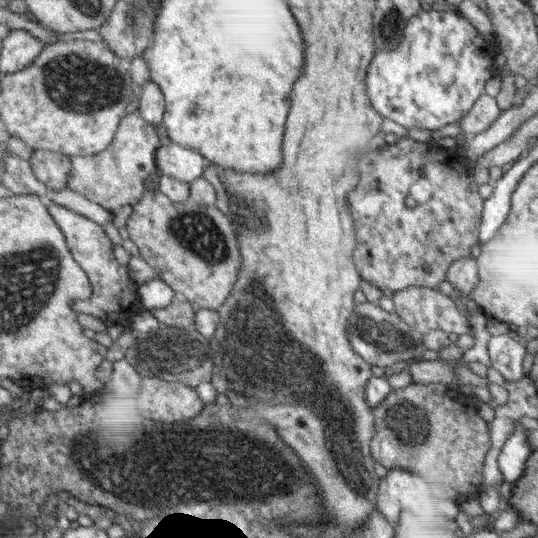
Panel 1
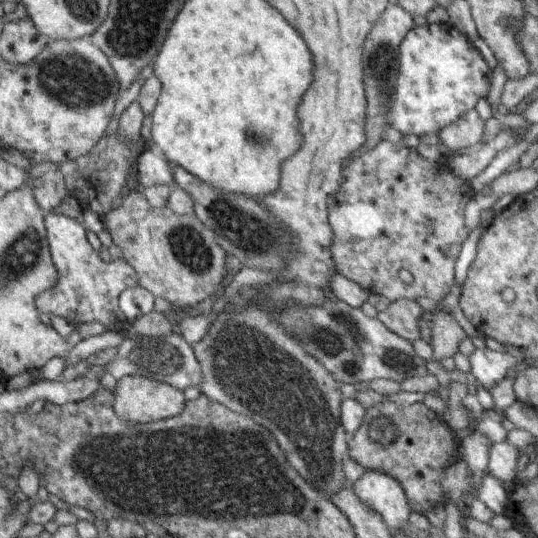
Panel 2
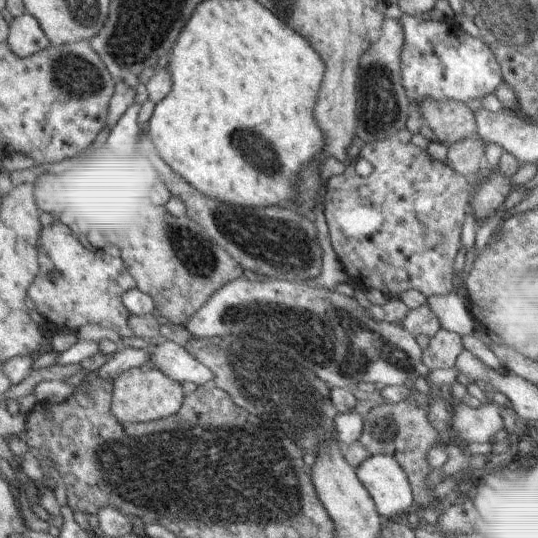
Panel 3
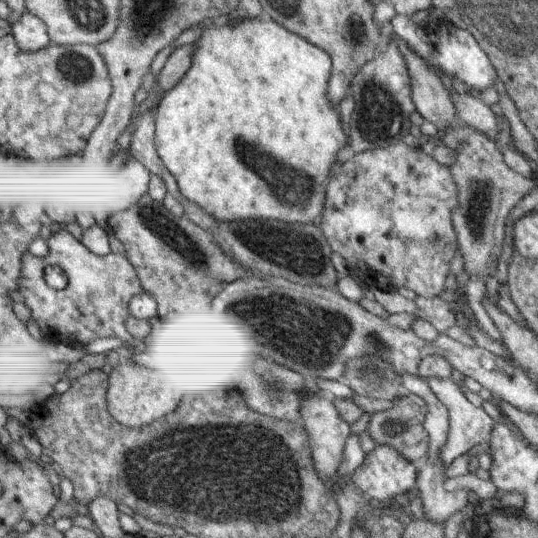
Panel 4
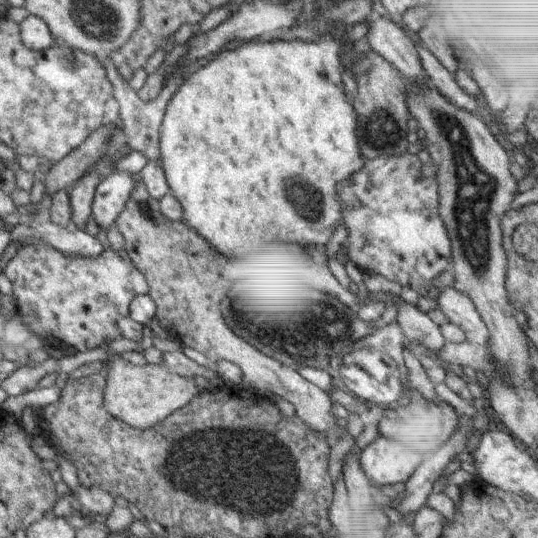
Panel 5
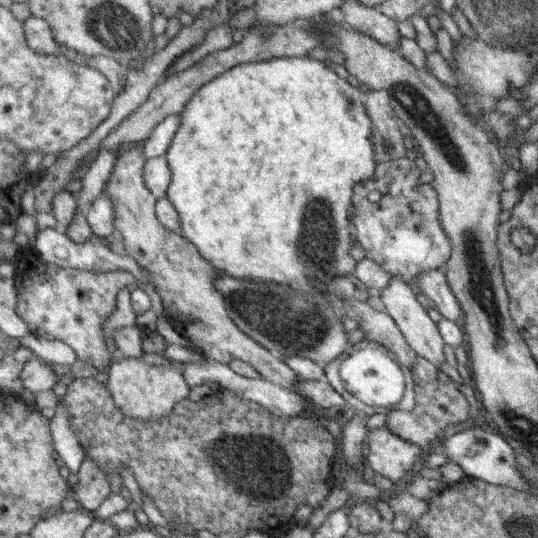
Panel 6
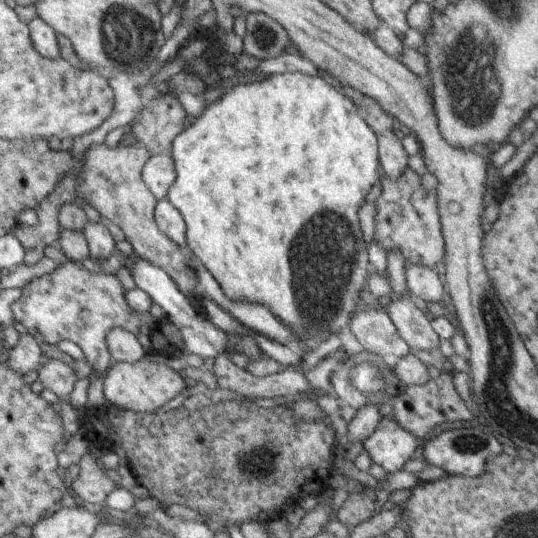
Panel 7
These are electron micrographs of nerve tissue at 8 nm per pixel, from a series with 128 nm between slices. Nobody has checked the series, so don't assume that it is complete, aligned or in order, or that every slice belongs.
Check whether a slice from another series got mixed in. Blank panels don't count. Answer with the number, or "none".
none

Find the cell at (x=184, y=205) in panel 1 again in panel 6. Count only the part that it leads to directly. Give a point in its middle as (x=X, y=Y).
(x=185, y=281)

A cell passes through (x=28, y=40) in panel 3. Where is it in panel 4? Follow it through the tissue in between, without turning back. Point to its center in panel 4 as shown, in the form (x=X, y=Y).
(x=30, y=34)

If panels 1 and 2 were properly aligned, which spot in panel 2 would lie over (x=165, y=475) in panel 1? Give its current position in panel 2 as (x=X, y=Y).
(x=142, y=480)

